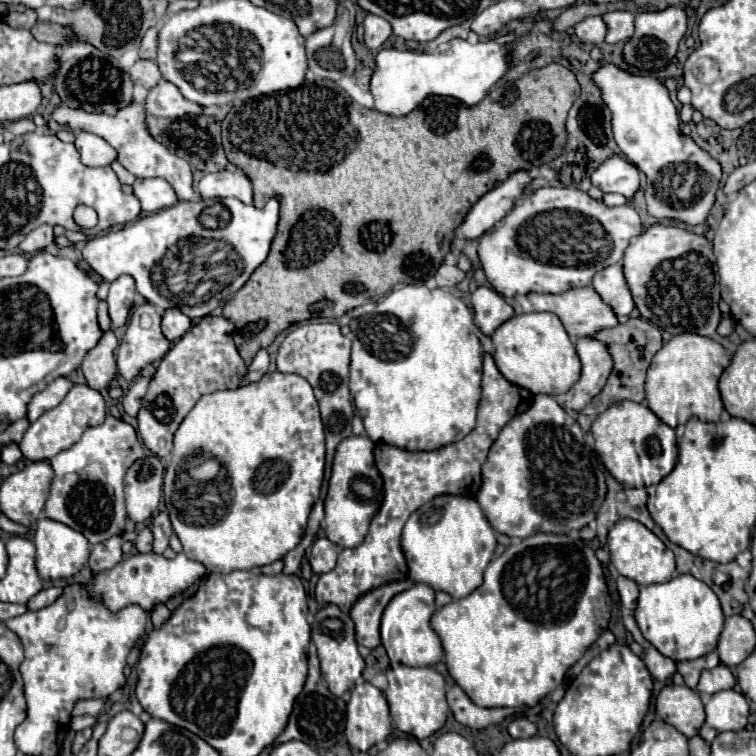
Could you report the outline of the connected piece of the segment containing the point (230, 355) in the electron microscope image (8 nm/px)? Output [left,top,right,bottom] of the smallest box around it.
[137,316,247,456]

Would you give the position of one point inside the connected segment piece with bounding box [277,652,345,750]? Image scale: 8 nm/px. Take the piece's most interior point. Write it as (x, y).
(317, 719)

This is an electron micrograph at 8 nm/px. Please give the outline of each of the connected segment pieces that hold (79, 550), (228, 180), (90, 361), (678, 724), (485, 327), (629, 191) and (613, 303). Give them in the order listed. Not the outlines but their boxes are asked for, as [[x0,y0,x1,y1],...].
[[35,516,91,580],[197,170,253,204],[81,330,117,390],[657,684,705,738],[473,286,513,336],[591,154,639,198],[593,264,635,316]]

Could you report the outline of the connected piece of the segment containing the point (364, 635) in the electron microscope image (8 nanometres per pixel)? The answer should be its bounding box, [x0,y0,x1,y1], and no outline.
[349,578,415,650]

